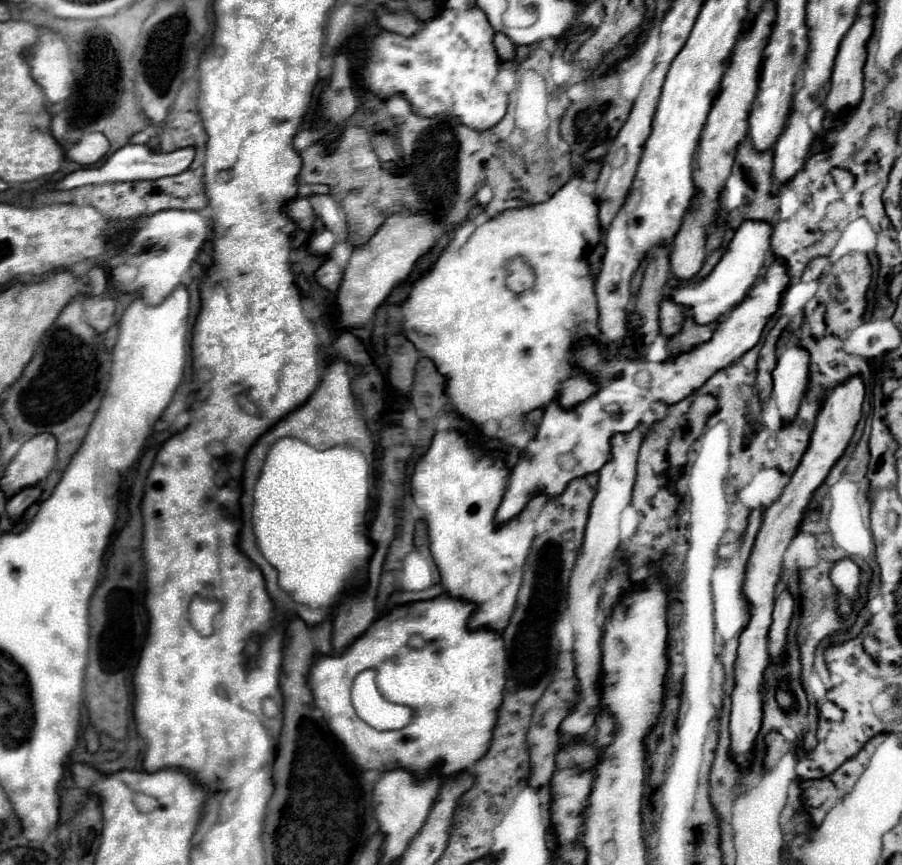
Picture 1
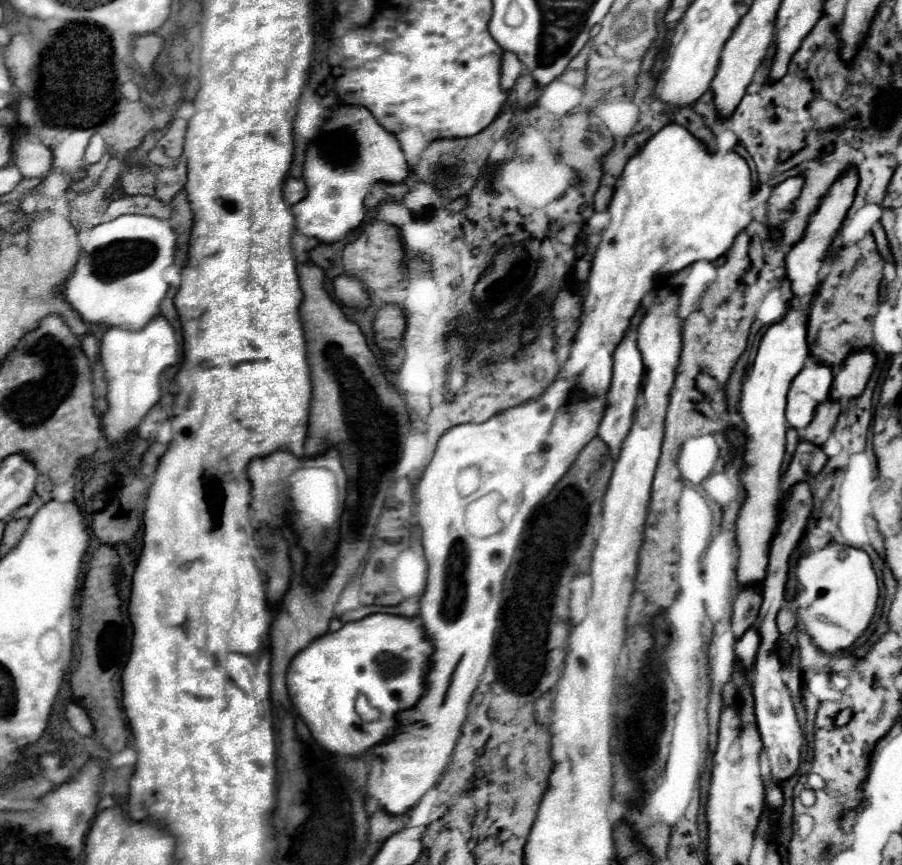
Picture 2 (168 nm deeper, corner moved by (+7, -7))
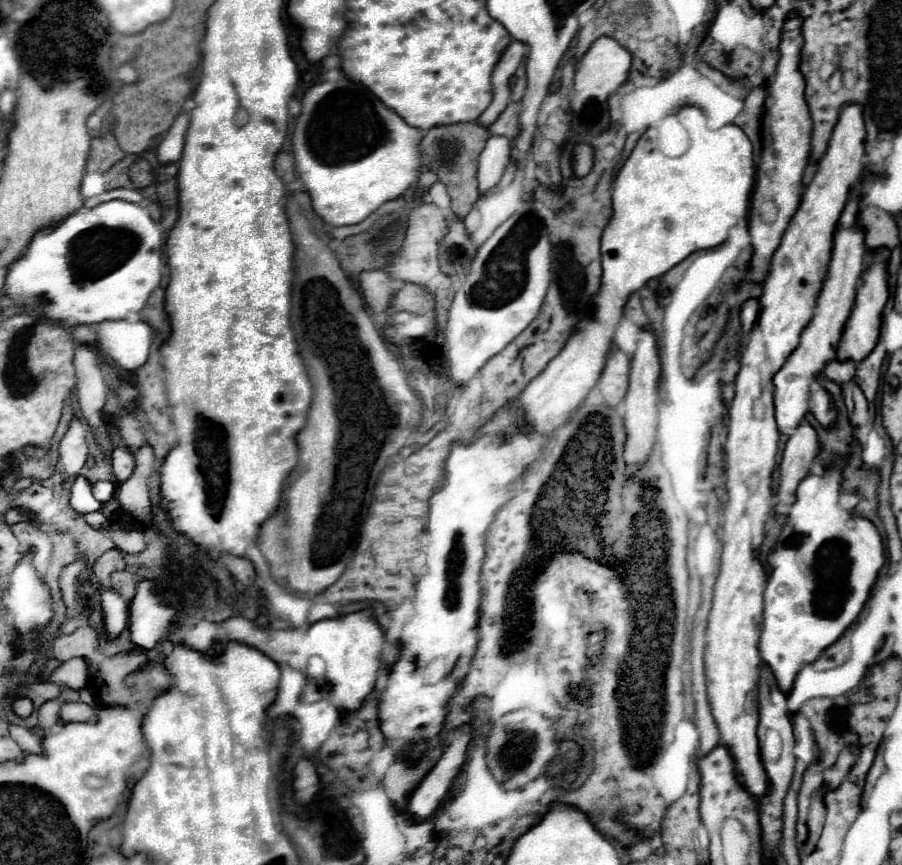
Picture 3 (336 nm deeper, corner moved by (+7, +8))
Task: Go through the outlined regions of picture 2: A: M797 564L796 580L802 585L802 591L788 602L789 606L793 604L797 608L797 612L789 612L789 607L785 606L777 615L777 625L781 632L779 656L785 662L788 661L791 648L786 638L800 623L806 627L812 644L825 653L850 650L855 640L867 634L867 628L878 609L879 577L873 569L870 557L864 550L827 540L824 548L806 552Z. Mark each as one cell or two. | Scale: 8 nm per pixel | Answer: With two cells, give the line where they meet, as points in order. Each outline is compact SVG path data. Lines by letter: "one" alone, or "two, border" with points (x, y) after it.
A: one

